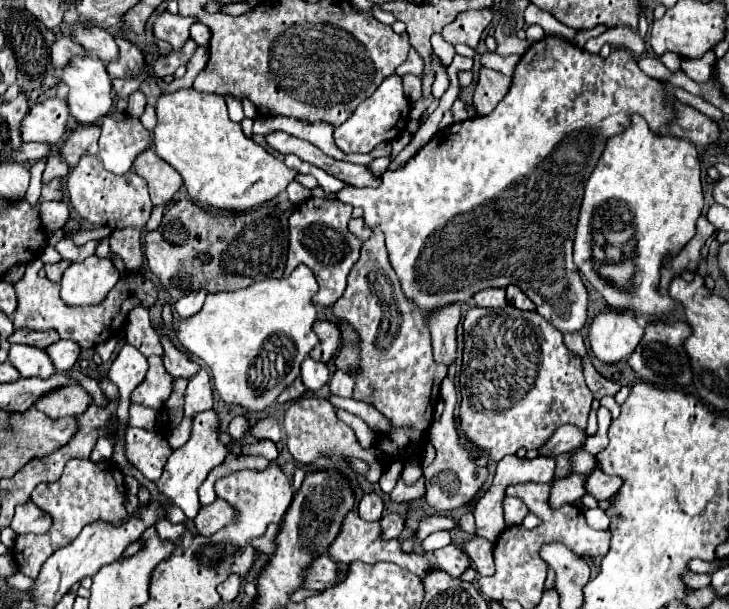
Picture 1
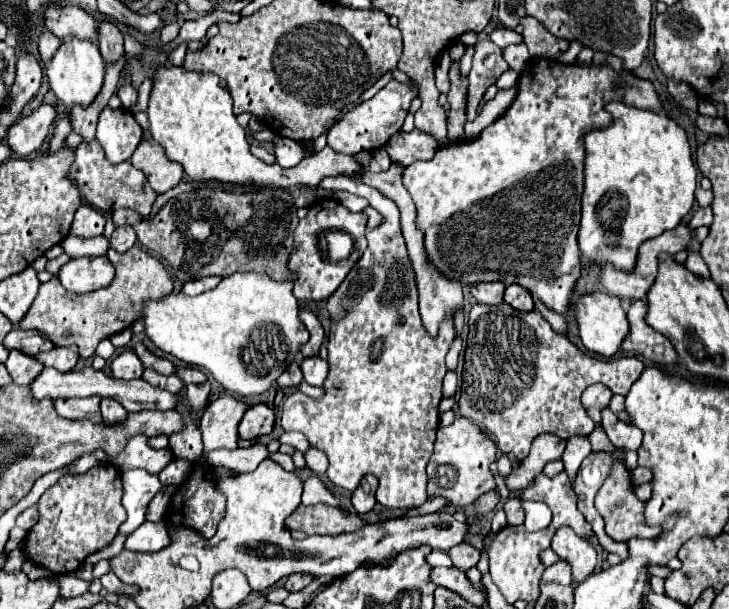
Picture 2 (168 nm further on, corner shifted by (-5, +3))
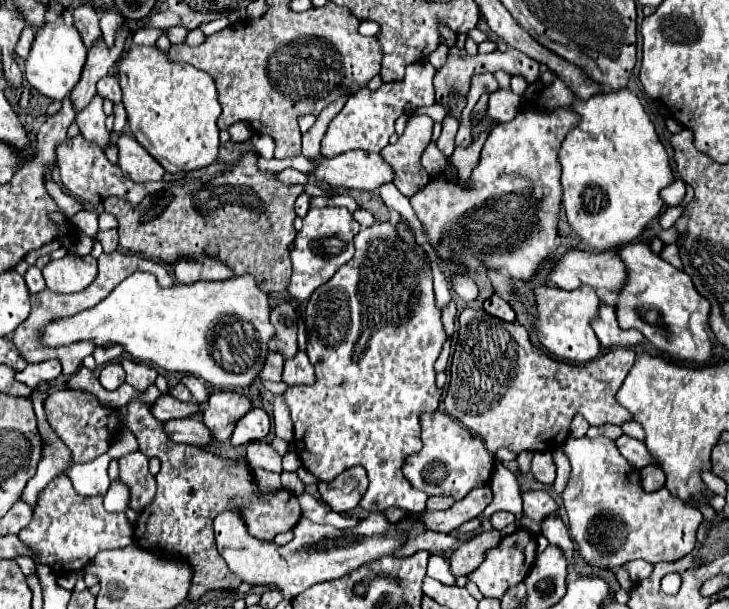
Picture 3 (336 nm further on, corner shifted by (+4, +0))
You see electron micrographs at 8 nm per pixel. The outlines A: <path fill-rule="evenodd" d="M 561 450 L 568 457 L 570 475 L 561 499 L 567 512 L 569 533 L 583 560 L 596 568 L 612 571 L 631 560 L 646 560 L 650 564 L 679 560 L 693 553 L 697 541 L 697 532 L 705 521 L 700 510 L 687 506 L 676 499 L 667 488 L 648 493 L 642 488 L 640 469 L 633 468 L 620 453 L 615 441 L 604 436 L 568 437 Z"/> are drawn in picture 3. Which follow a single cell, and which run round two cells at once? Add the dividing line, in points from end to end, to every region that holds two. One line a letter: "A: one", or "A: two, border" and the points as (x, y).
A: one

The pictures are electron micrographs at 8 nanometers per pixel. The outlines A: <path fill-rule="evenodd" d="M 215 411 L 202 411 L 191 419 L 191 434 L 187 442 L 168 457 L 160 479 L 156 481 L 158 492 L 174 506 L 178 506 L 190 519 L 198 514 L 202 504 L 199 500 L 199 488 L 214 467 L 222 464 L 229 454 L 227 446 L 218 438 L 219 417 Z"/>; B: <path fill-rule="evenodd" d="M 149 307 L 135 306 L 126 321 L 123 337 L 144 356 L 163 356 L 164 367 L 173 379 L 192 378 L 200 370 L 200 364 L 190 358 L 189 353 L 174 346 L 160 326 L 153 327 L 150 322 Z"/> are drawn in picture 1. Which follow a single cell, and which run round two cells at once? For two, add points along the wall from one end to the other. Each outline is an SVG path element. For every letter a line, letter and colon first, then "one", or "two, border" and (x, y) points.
A: one
B: two, border (155, 327), (154, 330), (159, 337), (163, 355)

